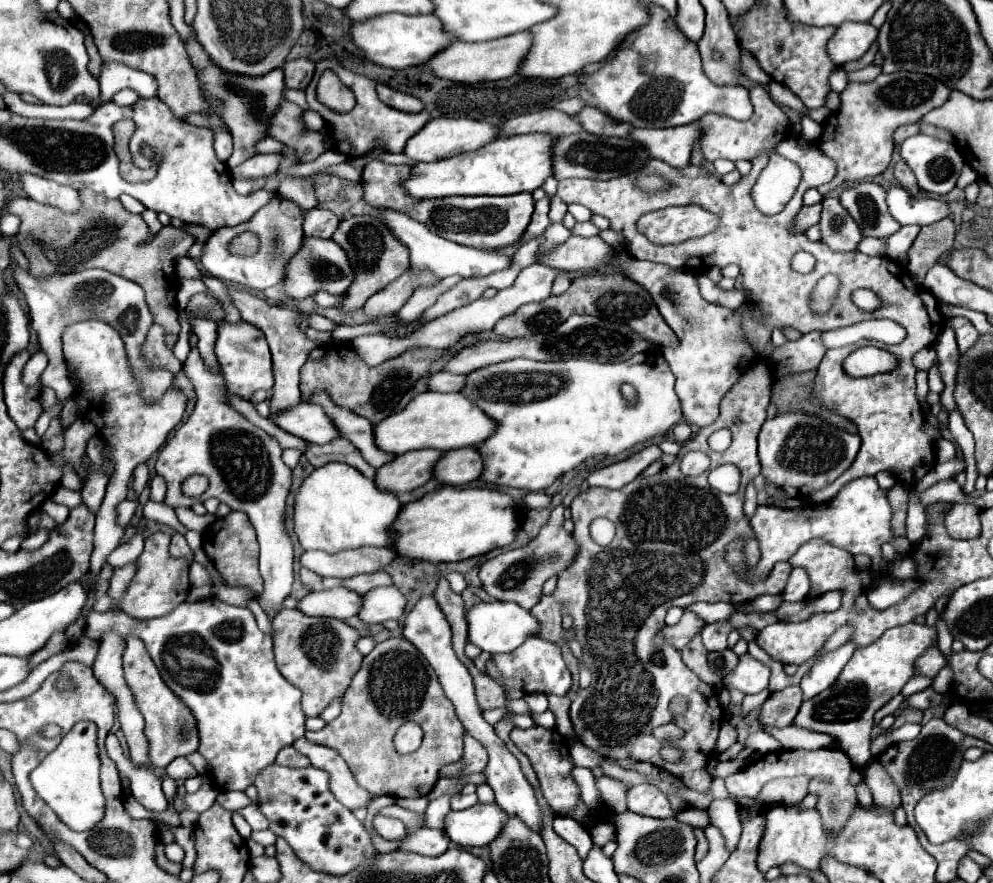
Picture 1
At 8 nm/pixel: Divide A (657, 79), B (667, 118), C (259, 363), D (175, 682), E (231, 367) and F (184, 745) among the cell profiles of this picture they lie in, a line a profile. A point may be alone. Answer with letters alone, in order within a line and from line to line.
A B
C E
D
F

